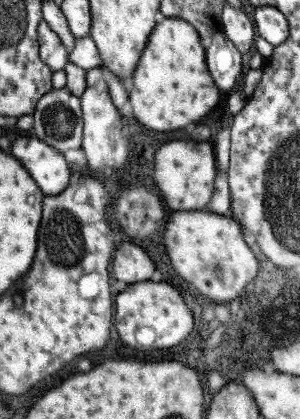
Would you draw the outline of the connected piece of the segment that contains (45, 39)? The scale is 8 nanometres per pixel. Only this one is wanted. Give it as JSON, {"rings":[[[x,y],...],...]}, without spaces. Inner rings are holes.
{"rings":[[[41,19],[36,26],[36,39],[38,42],[38,57],[46,64],[51,72],[63,70],[68,63],[68,54],[53,30]]]}

